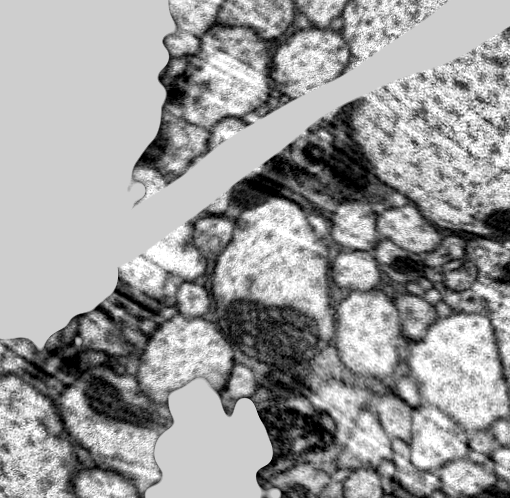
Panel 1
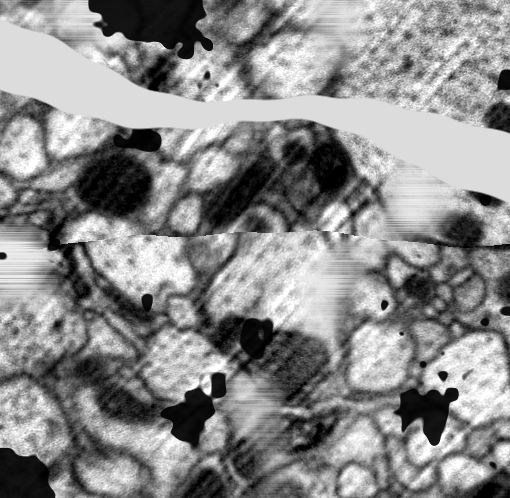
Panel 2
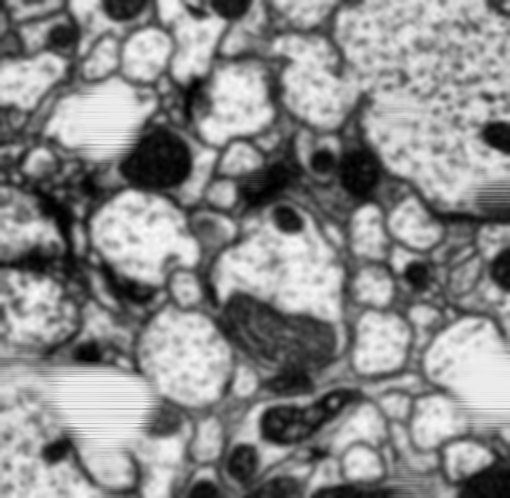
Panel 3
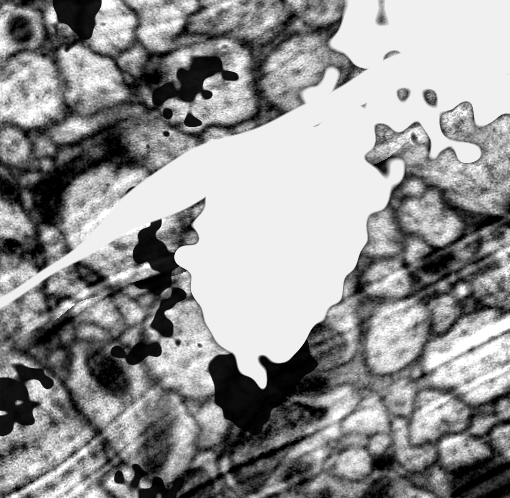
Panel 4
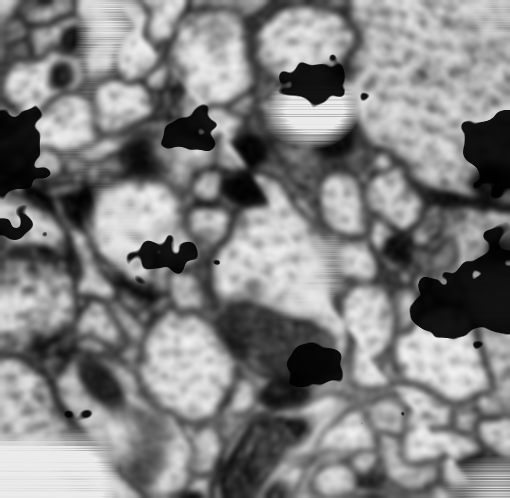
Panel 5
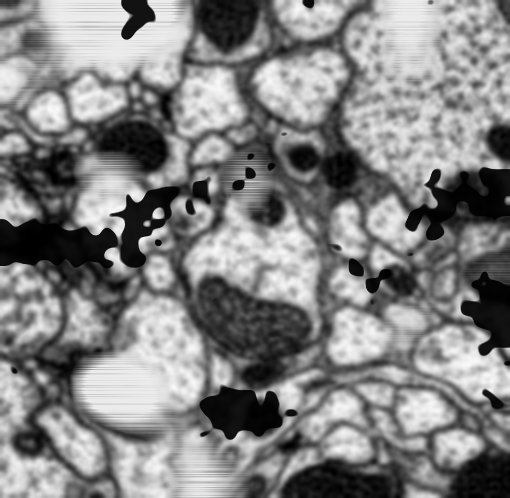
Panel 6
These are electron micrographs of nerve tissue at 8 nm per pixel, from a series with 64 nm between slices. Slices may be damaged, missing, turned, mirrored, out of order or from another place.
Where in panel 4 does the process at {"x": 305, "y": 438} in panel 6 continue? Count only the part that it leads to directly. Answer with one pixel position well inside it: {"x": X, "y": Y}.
{"x": 372, "y": 416}

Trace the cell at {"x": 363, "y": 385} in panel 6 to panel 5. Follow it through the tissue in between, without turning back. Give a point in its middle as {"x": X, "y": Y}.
{"x": 386, "y": 414}

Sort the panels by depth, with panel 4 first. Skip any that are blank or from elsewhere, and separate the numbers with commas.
4, 5, 1, 2, 3, 6

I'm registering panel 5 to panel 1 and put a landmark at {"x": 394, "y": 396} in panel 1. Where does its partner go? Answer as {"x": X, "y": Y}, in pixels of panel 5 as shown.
{"x": 389, "y": 401}

